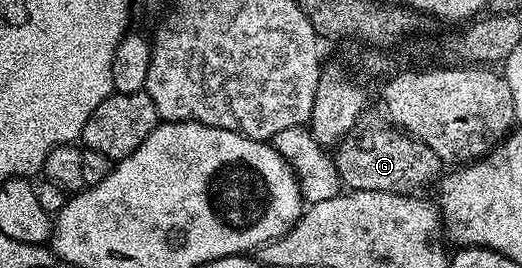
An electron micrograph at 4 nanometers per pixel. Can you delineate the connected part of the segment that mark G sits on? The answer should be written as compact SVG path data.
M394 126L375 127L372 131L350 133L336 146L333 153L340 182L353 191L393 192L406 194L414 192L443 171L443 162L423 142L419 142Z

